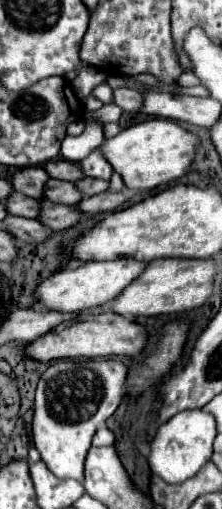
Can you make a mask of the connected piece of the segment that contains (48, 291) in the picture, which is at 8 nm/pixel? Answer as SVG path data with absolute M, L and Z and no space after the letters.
M119 257L113 261L89 261L79 263L75 267L67 267L49 279L45 279L37 291L35 297L39 303L43 303L49 309L57 311L81 311L89 307L99 307L101 303L109 303L119 297L119 293L133 283L147 267L147 261L137 261L133 257Z

